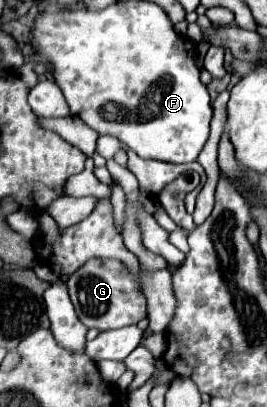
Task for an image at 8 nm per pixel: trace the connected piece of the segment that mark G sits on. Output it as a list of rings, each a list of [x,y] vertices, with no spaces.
[[[91,259],[67,279],[67,289],[77,317],[87,329],[117,329],[135,325],[145,317],[145,299],[135,283],[135,277],[119,261]]]

